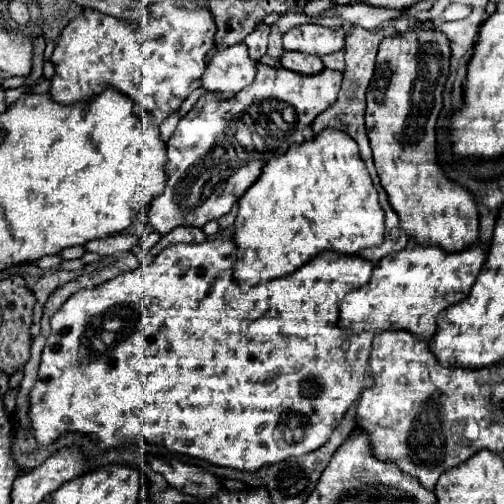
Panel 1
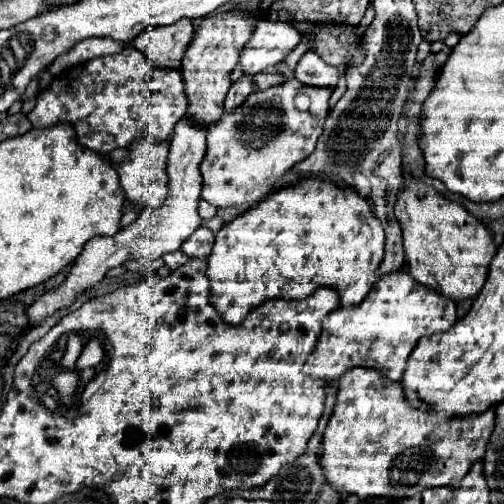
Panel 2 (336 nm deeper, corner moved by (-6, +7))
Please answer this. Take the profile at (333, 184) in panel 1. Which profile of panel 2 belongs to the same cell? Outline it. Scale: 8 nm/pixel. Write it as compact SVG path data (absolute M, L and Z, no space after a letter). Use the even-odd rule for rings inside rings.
M304 177L294 185L272 191L216 233L206 271L212 291L210 301L230 325L244 321L254 307L268 299L304 299L322 285L334 287L342 305L358 305L378 279L376 269L384 259L384 241L382 223L366 197L360 197L352 187L340 187L322 177Z

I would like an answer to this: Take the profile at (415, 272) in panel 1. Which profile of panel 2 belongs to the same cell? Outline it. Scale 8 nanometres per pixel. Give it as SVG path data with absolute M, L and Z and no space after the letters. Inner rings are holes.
M394 271L380 277L360 305L338 307L324 317L322 335L304 369L312 377L334 381L346 369L362 365L378 367L388 379L400 379L418 339L450 329L456 319L456 301L446 299L436 289L426 289L406 271Z

